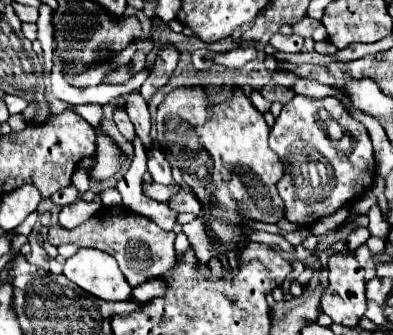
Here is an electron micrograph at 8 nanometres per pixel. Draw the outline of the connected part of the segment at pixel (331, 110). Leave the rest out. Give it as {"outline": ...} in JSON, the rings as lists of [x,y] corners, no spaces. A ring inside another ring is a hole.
{"outline":[[[297,95],[283,105],[269,133],[269,145],[285,165],[285,175],[277,185],[285,201],[285,219],[299,227],[307,227],[307,217],[315,221],[343,205],[355,203],[373,187],[375,157],[369,133],[335,97],[309,99]]]}

